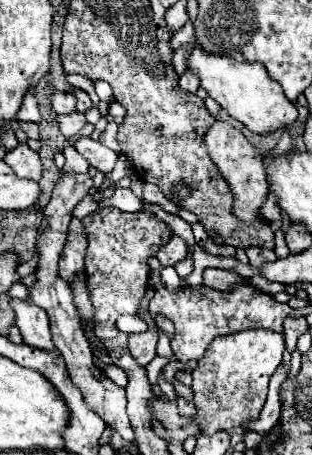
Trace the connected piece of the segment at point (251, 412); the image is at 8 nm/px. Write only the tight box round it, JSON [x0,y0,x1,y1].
[192,330,284,434]

